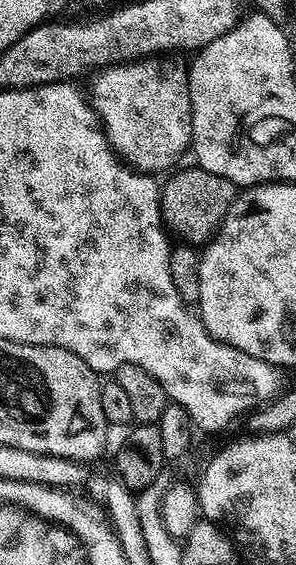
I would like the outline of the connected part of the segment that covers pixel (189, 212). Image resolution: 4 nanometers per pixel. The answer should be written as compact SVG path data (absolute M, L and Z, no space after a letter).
M197 166L181 168L170 174L175 176L167 175L166 184L164 180L161 185L162 218L165 227L170 230L175 228L185 243L205 246L213 240L215 232L222 227L228 210L234 205L236 185L228 178L220 178L220 174L212 174Z

